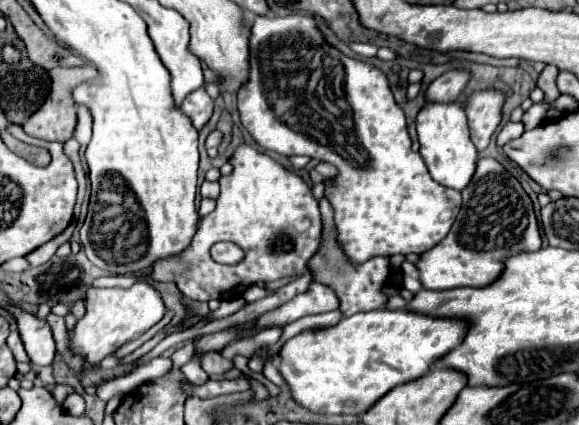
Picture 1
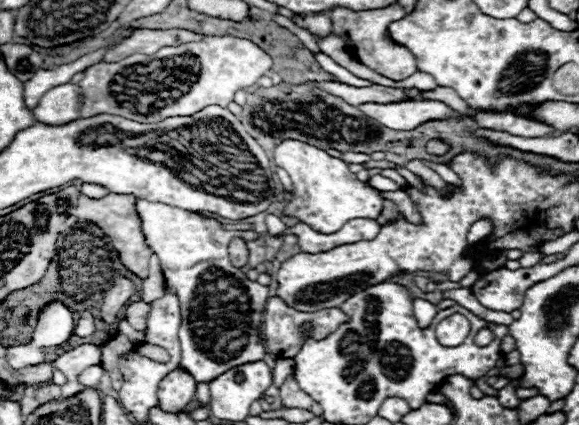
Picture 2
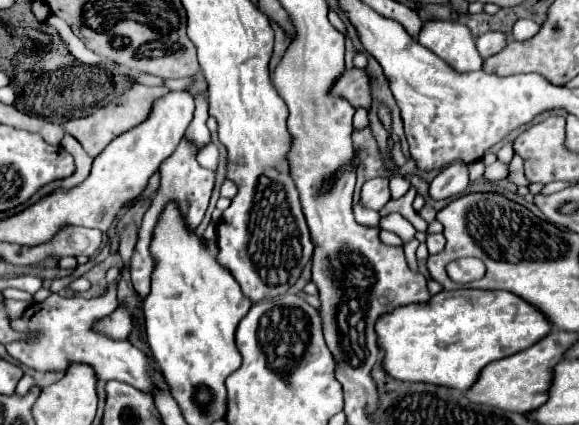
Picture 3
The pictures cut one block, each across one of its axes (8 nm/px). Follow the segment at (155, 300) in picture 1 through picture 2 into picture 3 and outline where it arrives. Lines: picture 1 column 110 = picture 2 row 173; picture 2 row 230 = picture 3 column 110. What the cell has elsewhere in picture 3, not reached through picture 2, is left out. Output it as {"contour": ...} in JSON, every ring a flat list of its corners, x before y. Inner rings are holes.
{"contour":[[118,306,116,314,96,324,96,330,100,330,102,334,108,334,110,338,128,338,130,332,134,330,134,318,122,306]]}

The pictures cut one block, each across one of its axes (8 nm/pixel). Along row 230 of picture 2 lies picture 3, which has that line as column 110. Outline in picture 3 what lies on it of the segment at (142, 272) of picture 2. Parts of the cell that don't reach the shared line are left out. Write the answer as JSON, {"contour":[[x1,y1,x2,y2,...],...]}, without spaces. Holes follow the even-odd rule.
{"contour":[[134,84,134,86,132,86,124,96,120,96,116,102,108,104,106,108,100,108,100,110,94,112,92,116,78,118,78,120,70,120,70,122,64,126,64,130,66,130,68,134,72,134,92,158,96,158,116,136,120,136,120,134,132,130,134,126,142,124,142,122,148,118,150,110,152,110,152,104,154,104,158,98,166,96,168,92,170,92,170,90,168,90,166,86,162,86,162,88,152,88,152,86,144,86,144,84]]}

